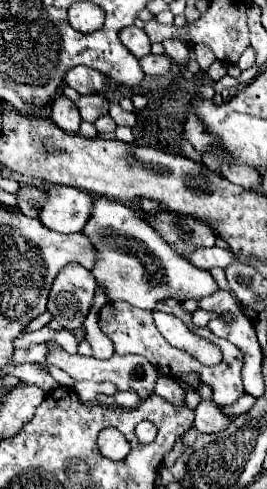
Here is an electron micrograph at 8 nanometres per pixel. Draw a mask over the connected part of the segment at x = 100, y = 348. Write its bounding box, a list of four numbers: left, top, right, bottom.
[83,312,115,358]

